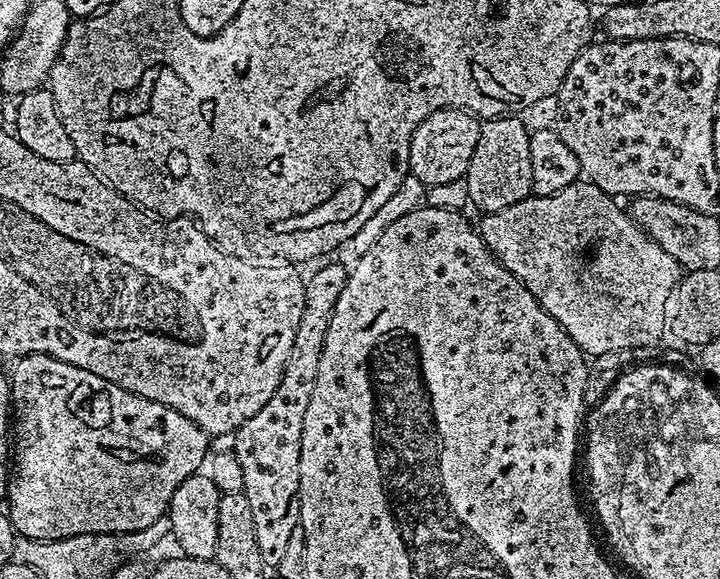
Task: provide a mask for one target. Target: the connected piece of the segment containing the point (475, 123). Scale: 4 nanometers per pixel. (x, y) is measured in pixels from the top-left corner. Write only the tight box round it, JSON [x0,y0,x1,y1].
[408,108,481,184]

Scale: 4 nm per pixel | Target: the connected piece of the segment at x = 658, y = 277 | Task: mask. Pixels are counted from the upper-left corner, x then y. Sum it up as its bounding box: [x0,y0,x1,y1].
[478,182,682,357]

